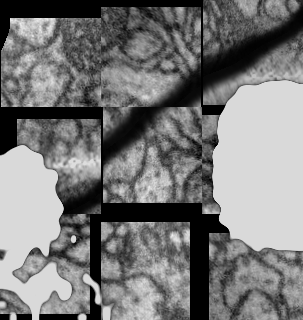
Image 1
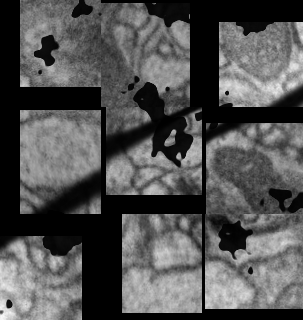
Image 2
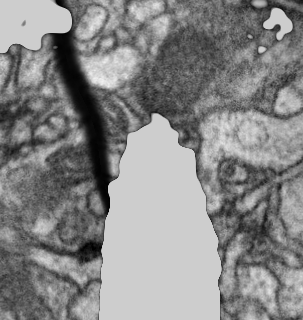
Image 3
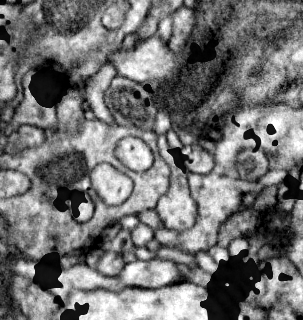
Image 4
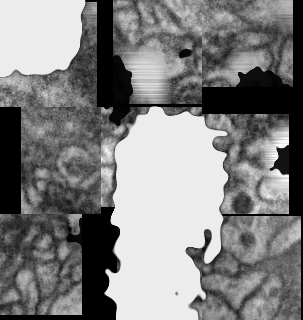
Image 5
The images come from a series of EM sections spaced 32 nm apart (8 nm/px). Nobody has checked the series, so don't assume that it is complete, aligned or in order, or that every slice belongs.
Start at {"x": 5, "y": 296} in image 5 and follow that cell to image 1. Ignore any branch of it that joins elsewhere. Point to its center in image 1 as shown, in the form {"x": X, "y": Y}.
{"x": 250, "y": 273}

